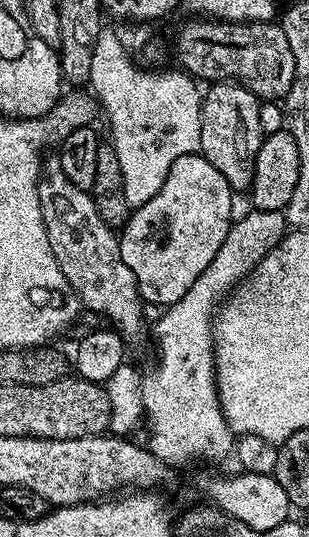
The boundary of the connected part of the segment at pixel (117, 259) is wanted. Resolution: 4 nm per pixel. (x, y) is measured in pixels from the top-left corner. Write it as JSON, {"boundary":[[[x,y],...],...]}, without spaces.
{"boundary":[[[45,157],[38,184],[38,200],[42,204],[42,220],[46,224],[46,236],[62,268],[62,276],[70,280],[70,288],[96,314],[109,318],[111,325],[125,339],[131,340],[144,330],[145,303],[134,280],[134,272],[126,268],[120,251],[120,240],[115,229],[103,222],[89,191],[70,184],[66,172],[62,172],[59,157]]]}

